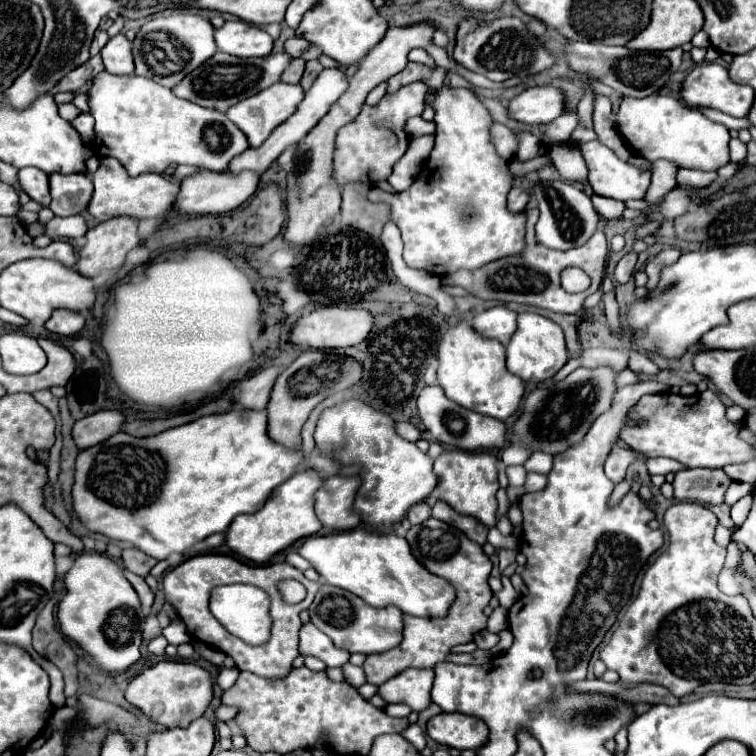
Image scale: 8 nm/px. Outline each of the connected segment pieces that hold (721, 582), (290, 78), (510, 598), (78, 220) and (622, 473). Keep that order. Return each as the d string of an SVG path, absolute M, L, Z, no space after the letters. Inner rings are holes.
M724 569L718 577L718 587L726 595L740 595L744 589L754 589L752 581L744 577L742 573L736 573L732 569Z
M292 59L292 63L282 73L282 81L284 83L300 83L302 73L304 73L304 67L306 67L306 61L304 59Z
M502 577L502 583L504 583L504 587L502 587L498 593L494 593L494 597L498 597L498 601L500 601L500 605L502 605L504 609L510 609L510 607L514 605L518 593L514 591L514 587L512 587L512 583L510 583L508 577Z
M80 215L76 217L54 217L52 221L44 223L44 235L48 235L50 239L56 237L80 237L86 233L86 223Z
M614 445L612 451L608 453L606 461L604 461L604 473L614 481L618 483L620 479L624 479L626 476L626 469L628 465L634 461L634 457L640 457L644 459L640 453L632 451L632 449L624 449L620 445Z

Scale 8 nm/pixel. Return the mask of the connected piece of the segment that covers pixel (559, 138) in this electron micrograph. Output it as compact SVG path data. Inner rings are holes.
M564 111L556 121L548 123L548 125L542 125L542 131L550 139L550 143L562 143L562 141L570 139L576 125L578 125L578 115L570 113L570 111Z

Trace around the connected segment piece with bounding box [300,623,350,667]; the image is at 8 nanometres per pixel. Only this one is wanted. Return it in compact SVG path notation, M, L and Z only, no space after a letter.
M312 623L302 625L300 629L300 653L302 655L312 655L322 659L328 667L342 667L348 663L350 653L344 649L336 649L334 643L330 641L328 635L324 635L318 627Z

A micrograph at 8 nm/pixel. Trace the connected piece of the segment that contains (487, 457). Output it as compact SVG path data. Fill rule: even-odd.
M444 451L434 461L434 473L438 475L438 487L436 497L444 503L448 503L454 511L462 515L470 515L484 523L486 527L496 527L496 491L498 491L498 459L492 453L486 451Z

